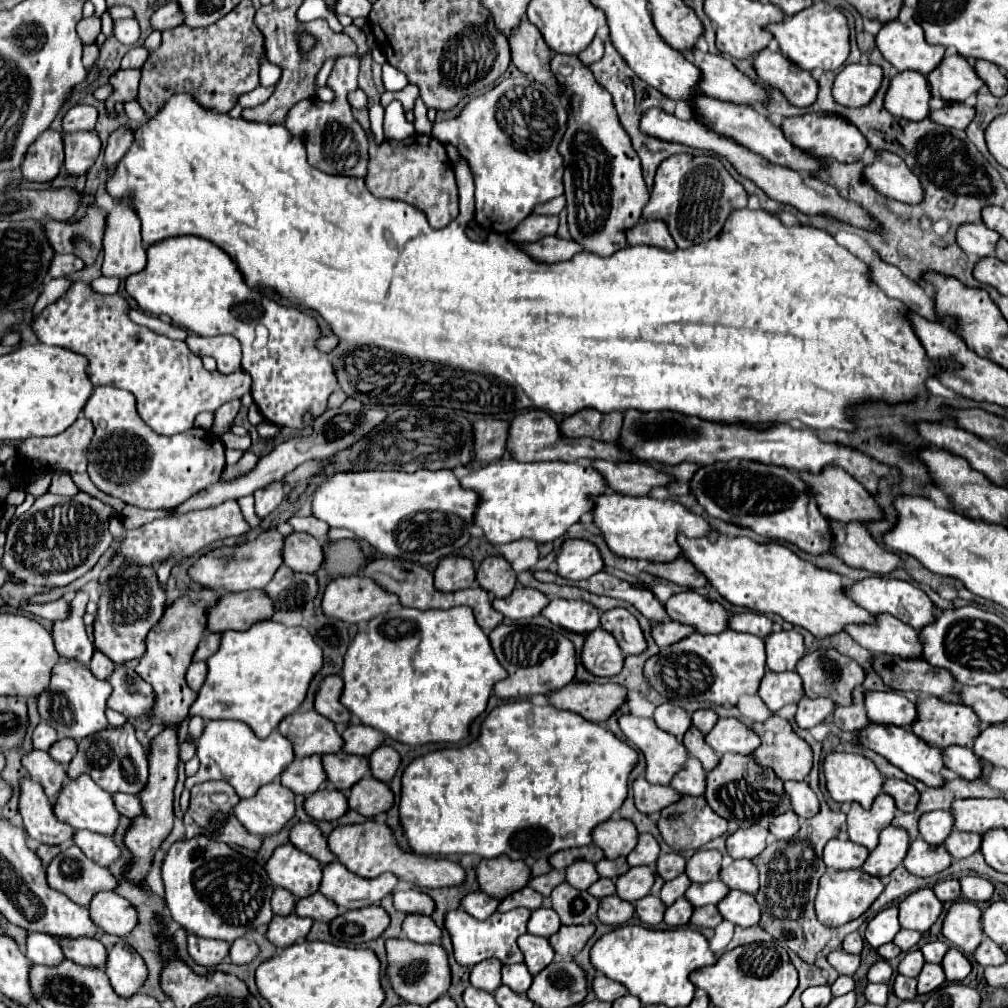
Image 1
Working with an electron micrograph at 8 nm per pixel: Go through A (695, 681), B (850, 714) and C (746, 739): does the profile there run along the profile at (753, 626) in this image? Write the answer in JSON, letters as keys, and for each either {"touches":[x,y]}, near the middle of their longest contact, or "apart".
{"A":{"touches":[745,632]},"B":"apart","C":"apart"}

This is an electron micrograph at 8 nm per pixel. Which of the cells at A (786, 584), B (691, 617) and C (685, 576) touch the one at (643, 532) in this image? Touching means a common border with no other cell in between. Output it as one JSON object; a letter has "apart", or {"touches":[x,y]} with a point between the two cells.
{"A":{"touches":[689,537]},"B":"apart","C":{"touches":[662,562]}}

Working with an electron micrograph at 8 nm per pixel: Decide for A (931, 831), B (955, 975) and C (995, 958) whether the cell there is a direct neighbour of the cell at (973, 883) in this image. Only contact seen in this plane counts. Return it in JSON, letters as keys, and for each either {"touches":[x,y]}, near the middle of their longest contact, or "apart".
{"A":"apart","B":"apart","C":"apart"}

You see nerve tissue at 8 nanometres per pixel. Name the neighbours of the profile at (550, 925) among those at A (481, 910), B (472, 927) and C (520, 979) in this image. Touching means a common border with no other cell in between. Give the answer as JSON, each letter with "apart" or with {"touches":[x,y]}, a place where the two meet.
{"A":"apart","B":{"touches":[527,921]},"C":"apart"}

